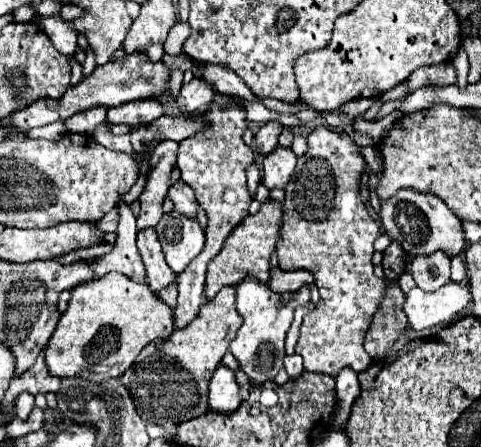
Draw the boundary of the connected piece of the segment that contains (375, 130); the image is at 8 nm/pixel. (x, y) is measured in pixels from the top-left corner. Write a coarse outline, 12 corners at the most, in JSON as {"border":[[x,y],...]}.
{"border":[[396,109],[380,121],[358,119],[354,131],[370,135],[380,141],[388,129],[394,125],[394,119],[404,115]]}

